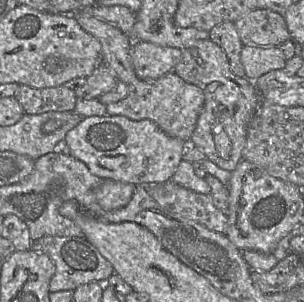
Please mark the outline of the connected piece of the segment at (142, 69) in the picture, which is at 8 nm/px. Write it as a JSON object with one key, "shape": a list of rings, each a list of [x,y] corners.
{"shape":[[[134,41],[130,49],[134,71],[142,80],[158,79],[173,72],[181,52],[179,48],[160,46],[146,41]]]}

